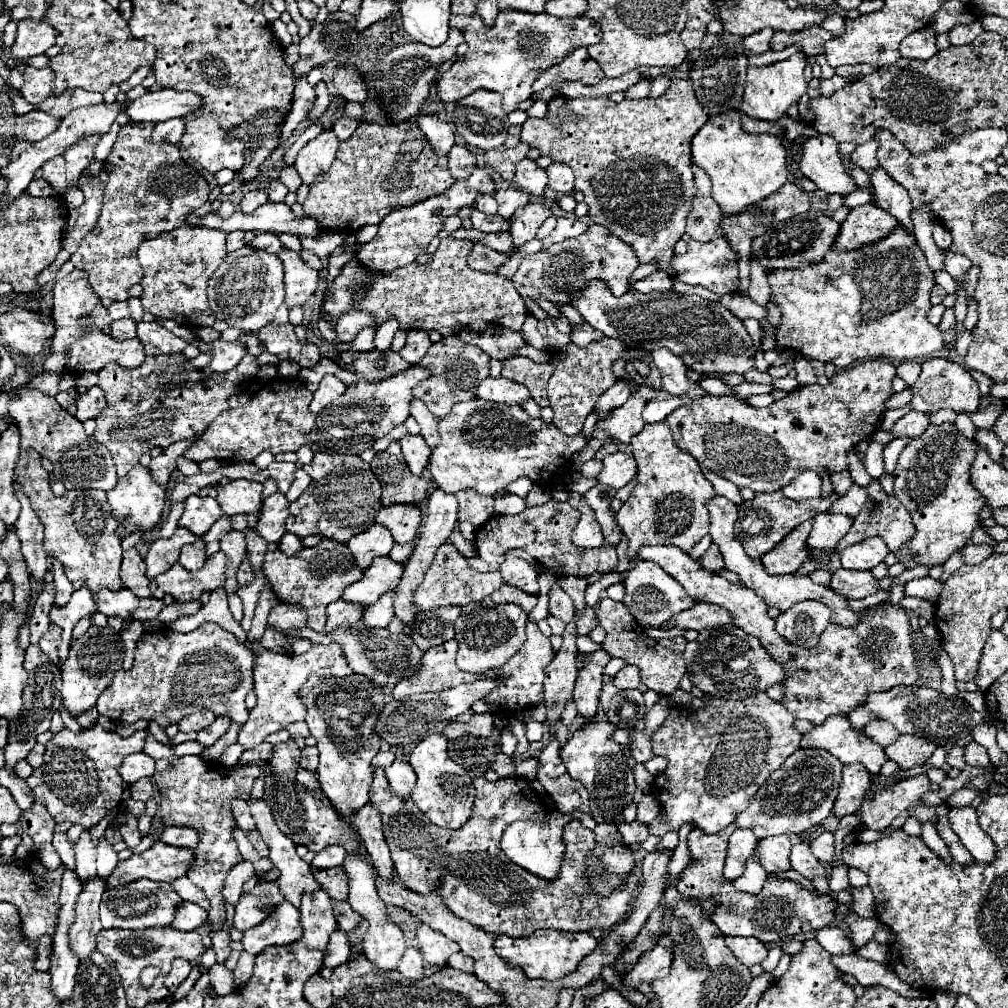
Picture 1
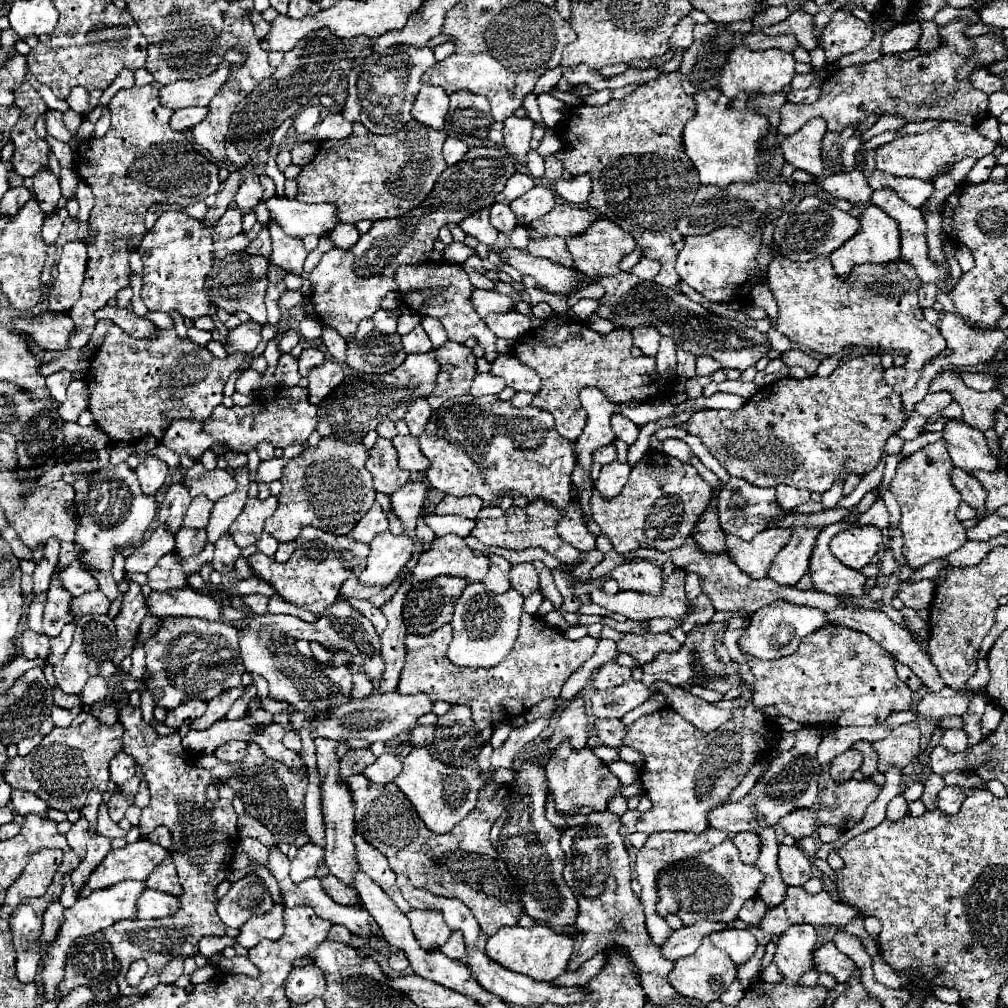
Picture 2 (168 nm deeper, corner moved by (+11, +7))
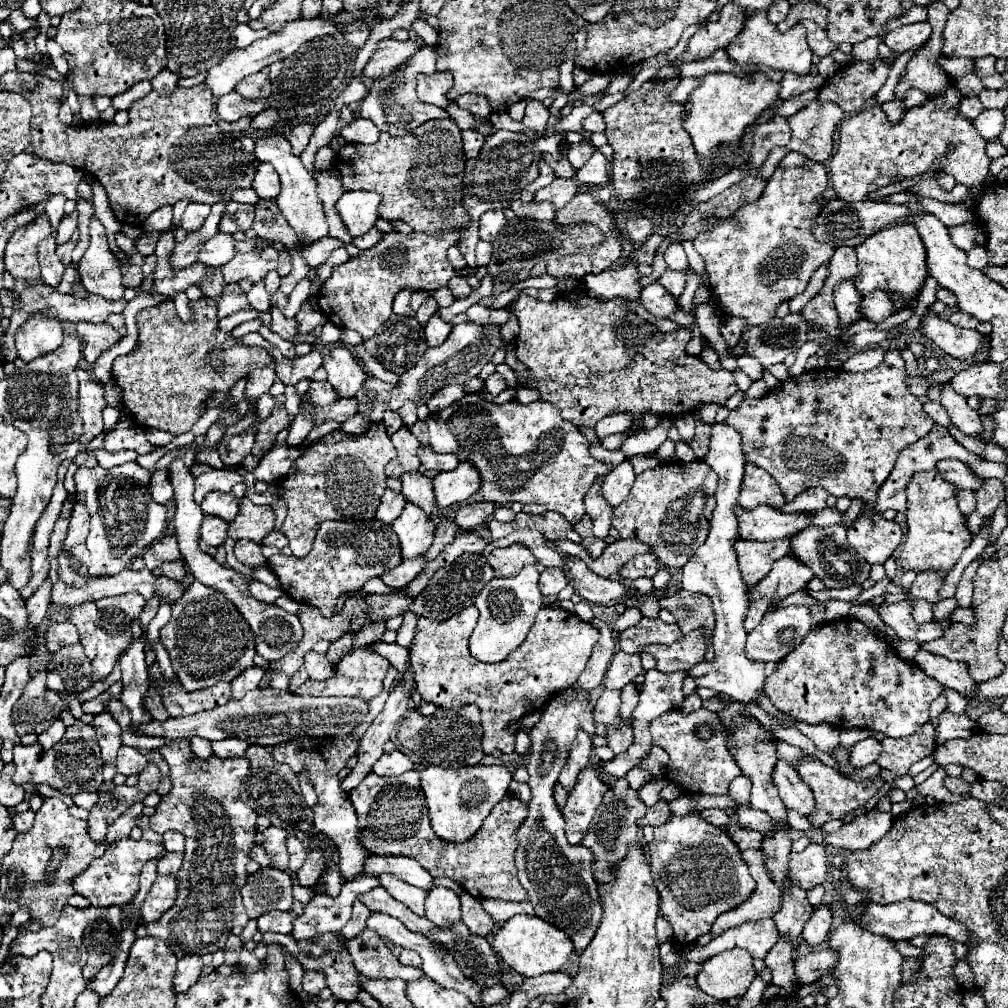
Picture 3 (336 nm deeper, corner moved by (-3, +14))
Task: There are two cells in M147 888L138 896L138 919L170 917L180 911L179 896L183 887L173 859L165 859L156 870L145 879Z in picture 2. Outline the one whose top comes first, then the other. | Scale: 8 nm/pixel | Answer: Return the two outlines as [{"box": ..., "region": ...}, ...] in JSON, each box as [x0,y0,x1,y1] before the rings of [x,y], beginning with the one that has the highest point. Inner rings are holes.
[{"box":[145,858,183,896],"region":[[[171,858],[159,864],[156,870],[145,879],[145,883],[147,888],[170,895],[180,896],[183,893],[183,887],[180,885],[178,873]]]},{"box":[138,888,180,919],"region":[[[146,888],[138,896],[138,919],[156,919],[170,917],[180,911],[179,896]]]}]

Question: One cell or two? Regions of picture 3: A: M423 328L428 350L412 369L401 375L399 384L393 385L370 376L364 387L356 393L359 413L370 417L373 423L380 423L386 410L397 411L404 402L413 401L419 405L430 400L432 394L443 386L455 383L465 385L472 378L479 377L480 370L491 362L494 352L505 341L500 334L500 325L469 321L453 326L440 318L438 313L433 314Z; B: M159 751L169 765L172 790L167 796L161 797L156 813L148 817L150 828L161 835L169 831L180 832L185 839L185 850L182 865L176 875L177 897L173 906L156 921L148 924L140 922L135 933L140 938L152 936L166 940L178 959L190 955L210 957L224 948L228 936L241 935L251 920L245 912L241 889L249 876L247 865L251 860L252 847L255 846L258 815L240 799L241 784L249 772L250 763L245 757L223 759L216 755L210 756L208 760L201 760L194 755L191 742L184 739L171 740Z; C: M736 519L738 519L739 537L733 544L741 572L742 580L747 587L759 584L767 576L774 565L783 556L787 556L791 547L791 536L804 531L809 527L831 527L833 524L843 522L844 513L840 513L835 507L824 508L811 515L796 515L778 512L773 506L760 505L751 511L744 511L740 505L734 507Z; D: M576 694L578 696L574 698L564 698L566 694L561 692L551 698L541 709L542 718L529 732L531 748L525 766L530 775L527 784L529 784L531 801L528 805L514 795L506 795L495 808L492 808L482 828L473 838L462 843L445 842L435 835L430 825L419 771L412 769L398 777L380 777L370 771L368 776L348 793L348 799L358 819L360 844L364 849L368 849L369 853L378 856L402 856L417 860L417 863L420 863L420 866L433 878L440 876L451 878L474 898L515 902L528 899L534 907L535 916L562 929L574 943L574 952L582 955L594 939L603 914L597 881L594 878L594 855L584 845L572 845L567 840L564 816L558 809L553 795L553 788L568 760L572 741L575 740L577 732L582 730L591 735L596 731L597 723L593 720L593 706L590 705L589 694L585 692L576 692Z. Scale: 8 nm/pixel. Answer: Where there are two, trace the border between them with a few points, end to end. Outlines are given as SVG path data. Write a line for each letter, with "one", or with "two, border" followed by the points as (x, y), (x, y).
A: two, border (453, 326), (442, 343), (429, 347)
B: one
C: two, border (790, 538), (782, 537), (771, 541), (738, 539)
D: two, border (527, 805), (527, 816), (516, 830), (514, 855), (516, 879), (524, 888), (527, 898)

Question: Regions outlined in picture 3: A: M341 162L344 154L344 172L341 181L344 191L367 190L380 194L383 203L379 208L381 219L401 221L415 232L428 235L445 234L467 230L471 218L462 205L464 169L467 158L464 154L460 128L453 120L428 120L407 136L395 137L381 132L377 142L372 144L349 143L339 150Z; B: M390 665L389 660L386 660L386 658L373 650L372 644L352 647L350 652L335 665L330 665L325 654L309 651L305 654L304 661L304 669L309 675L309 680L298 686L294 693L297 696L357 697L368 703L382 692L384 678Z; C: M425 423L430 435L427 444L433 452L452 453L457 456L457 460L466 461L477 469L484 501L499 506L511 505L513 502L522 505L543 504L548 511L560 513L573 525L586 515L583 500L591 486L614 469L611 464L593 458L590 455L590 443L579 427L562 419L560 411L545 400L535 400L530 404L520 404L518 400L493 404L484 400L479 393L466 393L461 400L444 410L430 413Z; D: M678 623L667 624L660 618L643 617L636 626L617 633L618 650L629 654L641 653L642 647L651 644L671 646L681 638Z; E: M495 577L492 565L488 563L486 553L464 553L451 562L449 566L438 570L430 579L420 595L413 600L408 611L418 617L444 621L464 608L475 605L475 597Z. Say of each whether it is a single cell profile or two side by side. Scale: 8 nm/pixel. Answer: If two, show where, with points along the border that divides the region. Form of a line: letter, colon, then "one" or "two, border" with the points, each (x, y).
A: one
B: two, border (333, 665), (332, 671), (327, 678), (321, 680), (309, 679)
C: one
D: one
E: one

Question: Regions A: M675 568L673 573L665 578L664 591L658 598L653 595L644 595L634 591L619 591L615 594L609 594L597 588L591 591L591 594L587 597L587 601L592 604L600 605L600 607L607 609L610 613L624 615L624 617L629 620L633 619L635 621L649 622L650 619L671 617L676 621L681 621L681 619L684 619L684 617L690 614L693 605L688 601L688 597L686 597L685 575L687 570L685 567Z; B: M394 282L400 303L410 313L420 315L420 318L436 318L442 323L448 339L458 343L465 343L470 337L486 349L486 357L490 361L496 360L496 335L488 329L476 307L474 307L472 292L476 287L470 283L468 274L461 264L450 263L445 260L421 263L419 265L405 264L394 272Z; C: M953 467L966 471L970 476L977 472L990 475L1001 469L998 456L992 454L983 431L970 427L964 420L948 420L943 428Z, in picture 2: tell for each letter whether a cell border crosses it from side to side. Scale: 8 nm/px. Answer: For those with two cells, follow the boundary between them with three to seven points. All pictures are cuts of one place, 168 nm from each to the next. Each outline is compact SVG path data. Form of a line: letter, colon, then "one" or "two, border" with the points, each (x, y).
A: one
B: one
C: one

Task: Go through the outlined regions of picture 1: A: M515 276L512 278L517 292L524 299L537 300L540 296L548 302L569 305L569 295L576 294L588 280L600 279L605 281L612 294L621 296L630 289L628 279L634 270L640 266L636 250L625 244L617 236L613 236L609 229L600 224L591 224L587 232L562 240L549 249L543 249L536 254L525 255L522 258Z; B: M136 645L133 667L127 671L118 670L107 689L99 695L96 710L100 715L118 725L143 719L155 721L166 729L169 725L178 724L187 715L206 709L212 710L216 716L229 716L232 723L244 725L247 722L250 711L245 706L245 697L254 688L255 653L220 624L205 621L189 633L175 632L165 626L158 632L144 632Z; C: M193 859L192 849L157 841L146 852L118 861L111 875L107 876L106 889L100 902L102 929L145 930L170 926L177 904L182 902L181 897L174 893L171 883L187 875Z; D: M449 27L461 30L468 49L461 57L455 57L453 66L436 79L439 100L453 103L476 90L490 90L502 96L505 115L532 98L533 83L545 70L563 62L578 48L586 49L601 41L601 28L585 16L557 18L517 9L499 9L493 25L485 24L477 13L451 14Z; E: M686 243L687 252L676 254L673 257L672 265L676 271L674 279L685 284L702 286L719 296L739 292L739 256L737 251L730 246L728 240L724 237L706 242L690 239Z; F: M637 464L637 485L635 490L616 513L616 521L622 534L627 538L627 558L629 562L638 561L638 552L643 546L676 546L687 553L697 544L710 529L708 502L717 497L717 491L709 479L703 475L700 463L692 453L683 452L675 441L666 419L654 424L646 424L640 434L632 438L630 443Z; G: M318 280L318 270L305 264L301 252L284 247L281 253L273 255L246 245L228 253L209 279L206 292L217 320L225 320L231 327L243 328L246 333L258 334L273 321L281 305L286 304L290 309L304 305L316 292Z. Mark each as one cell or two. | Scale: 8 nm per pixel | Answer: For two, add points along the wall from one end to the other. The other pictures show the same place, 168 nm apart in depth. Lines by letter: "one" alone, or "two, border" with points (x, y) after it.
A: one
B: one
C: two, border (170, 883), (141, 877), (127, 884), (106, 888)
D: one
E: one
F: one
G: two, border (276, 254), (283, 266), (284, 303)

